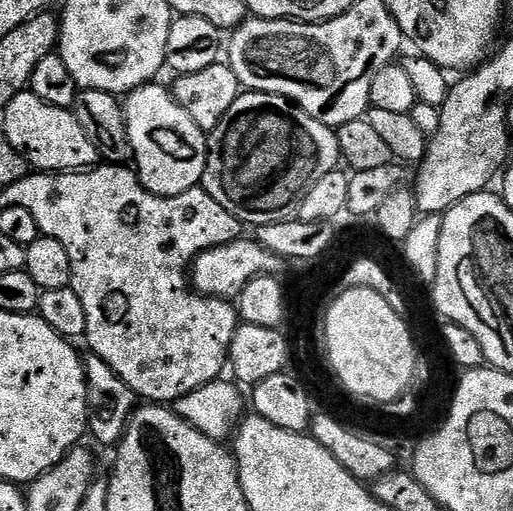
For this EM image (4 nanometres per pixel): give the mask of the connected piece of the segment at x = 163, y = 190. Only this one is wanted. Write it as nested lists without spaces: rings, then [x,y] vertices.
[[[160,82],[143,84],[127,93],[122,107],[134,171],[147,192],[156,196],[177,196],[203,181],[208,161],[208,136],[198,122],[182,110],[167,87],[163,88]]]

